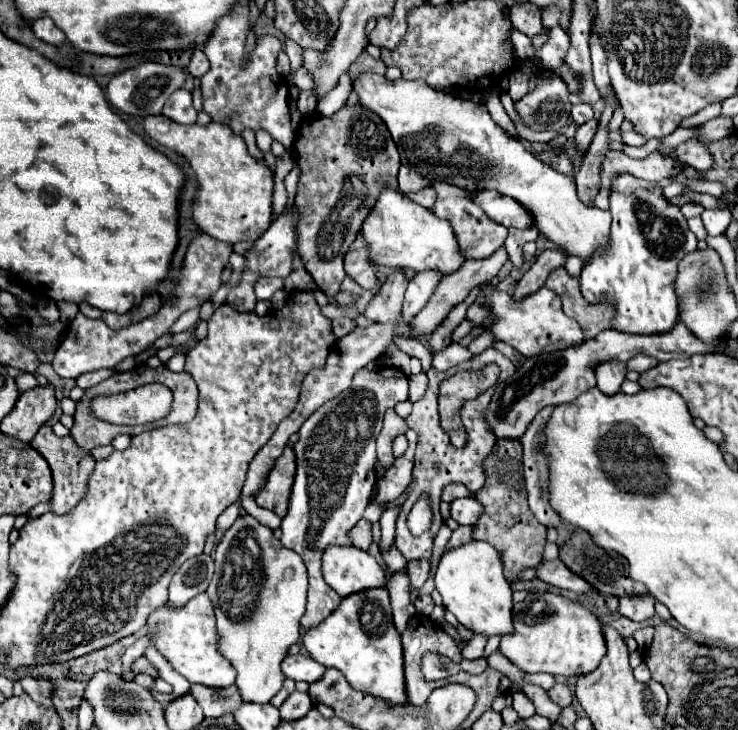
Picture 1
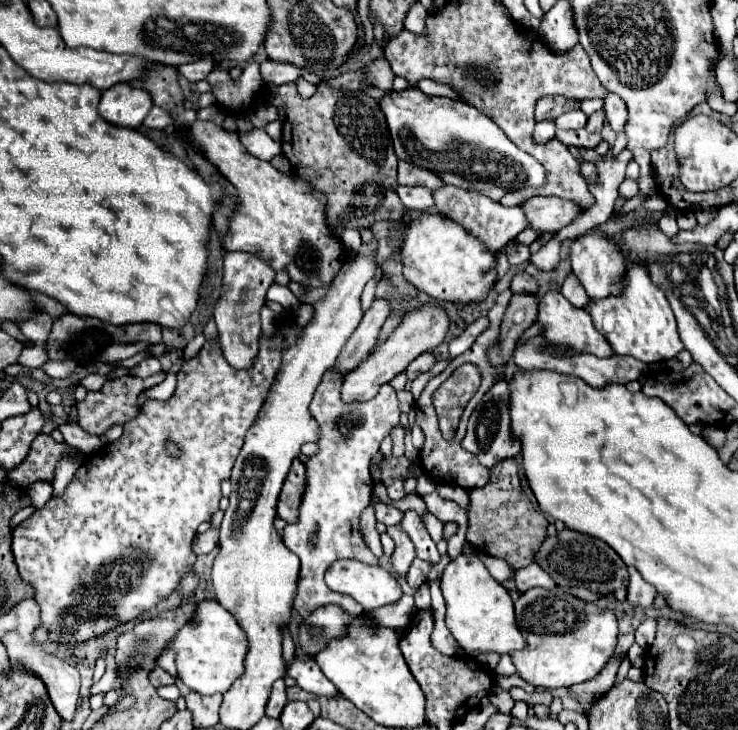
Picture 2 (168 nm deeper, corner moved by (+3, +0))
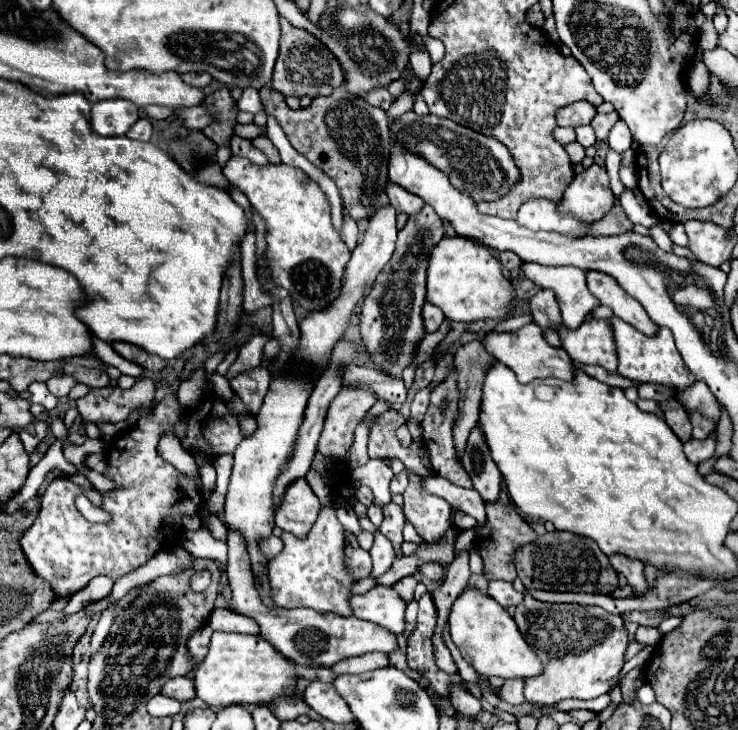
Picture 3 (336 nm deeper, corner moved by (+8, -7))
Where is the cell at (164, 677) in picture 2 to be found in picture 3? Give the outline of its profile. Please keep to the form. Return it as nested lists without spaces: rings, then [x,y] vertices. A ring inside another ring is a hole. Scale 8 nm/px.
[[[174,677],[174,679],[170,679],[168,683],[164,683],[164,687],[160,689],[160,693],[166,695],[166,697],[172,697],[172,699],[178,699],[178,701],[196,697],[194,683],[188,677]]]

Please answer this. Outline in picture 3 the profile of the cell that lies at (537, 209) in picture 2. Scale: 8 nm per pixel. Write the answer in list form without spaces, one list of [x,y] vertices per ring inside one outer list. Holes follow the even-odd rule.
[[[592,165],[578,173],[558,203],[560,215],[572,215],[582,223],[596,223],[612,211],[612,191],[606,169]]]

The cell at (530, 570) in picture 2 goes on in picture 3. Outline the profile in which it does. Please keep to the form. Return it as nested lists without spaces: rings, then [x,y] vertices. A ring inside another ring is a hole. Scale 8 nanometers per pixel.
[[[490,581],[488,595],[494,597],[502,607],[508,607],[508,605],[518,605],[526,593],[516,591],[510,581]]]

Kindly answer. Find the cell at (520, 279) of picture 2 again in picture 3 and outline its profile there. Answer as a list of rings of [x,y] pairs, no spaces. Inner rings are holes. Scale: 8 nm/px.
[[[548,289],[536,293],[534,297],[528,299],[528,311],[532,313],[534,321],[536,321],[542,329],[554,329],[554,327],[558,327],[558,325],[562,323],[556,297],[554,297],[554,293],[548,291]]]

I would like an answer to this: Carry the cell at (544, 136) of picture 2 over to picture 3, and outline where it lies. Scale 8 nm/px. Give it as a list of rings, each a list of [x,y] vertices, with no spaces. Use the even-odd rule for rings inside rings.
[[[556,127],[554,139],[556,139],[560,145],[566,145],[566,143],[574,141],[576,135],[574,135],[574,129],[572,129],[572,127]]]

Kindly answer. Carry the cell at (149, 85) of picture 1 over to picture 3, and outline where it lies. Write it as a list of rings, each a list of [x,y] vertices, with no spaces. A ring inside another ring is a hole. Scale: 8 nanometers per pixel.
[[[108,99],[92,105],[92,129],[102,137],[126,135],[128,129],[140,119],[138,107],[124,99]]]

